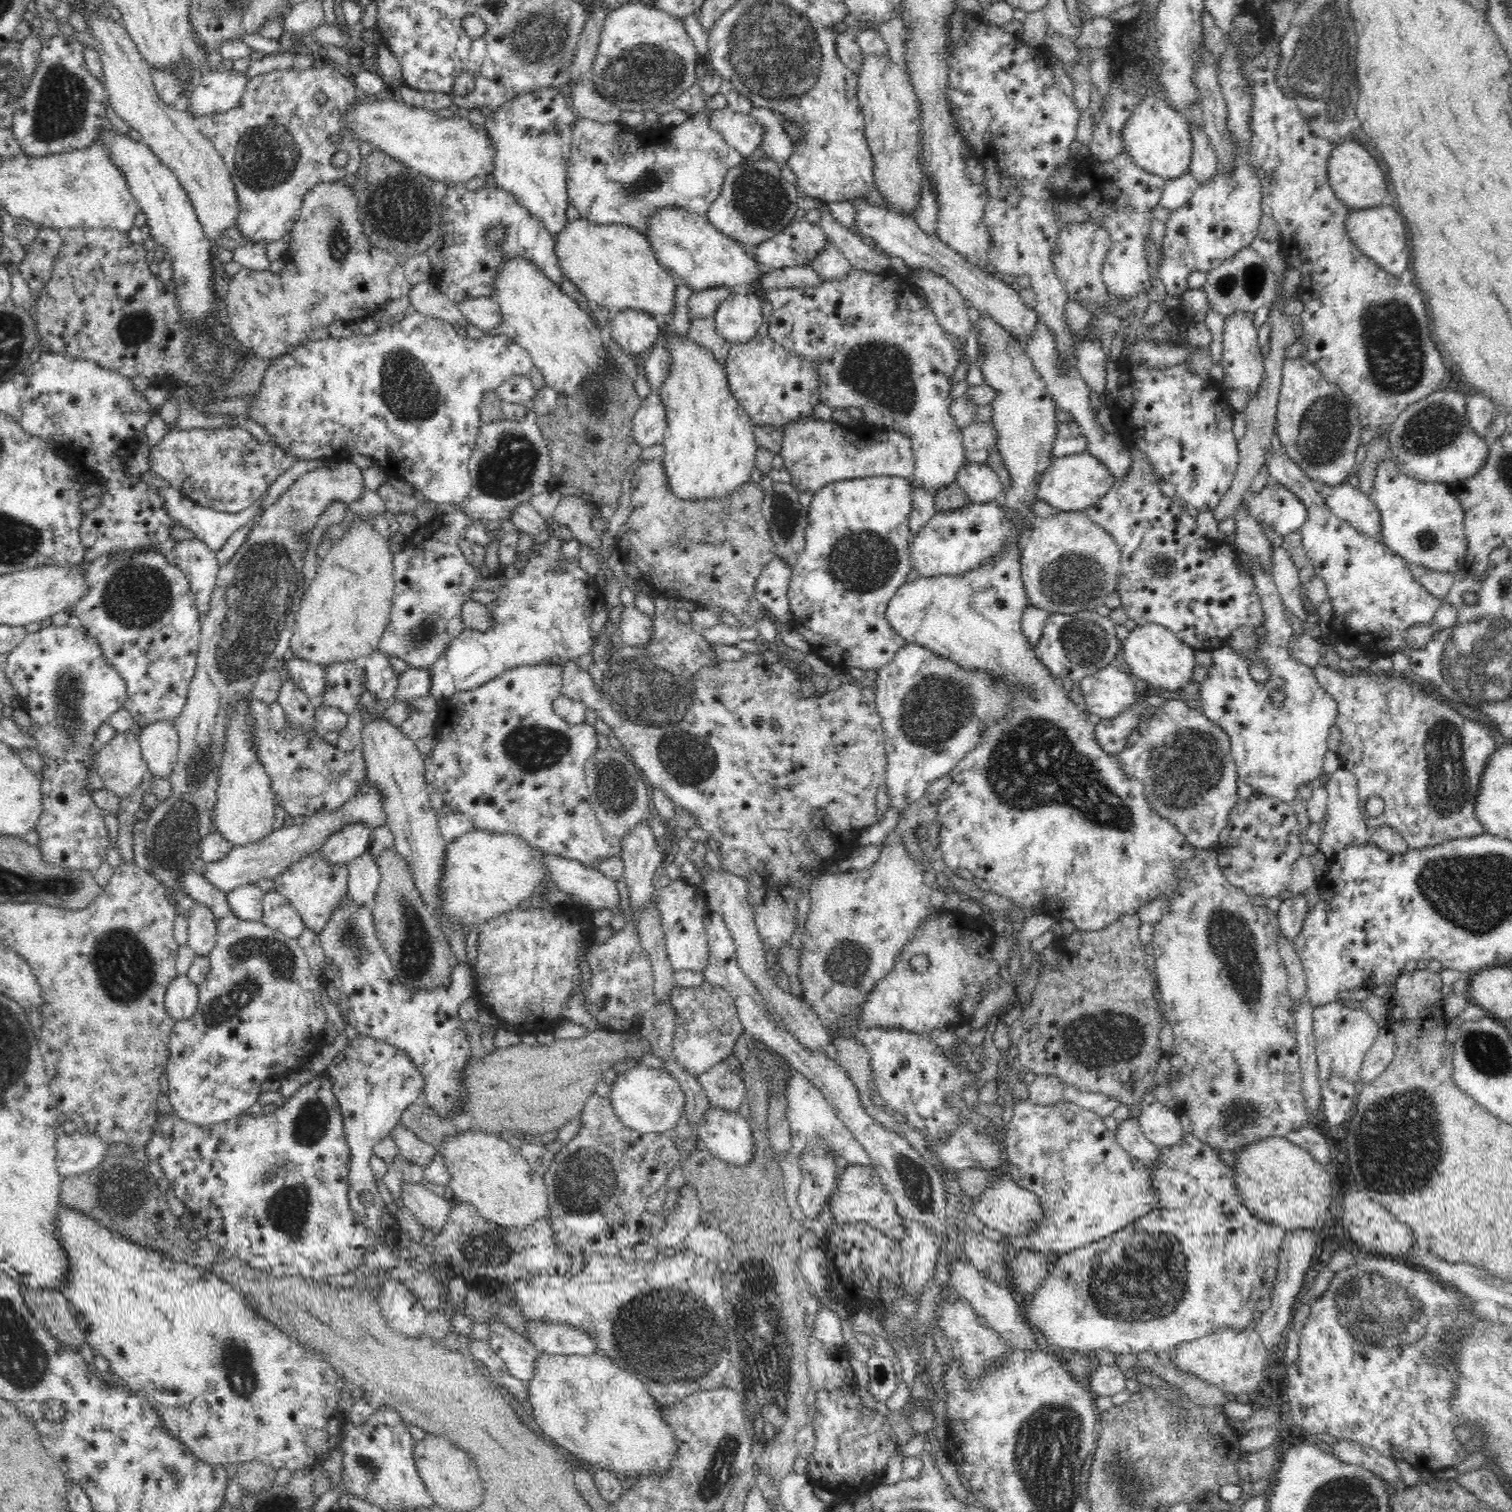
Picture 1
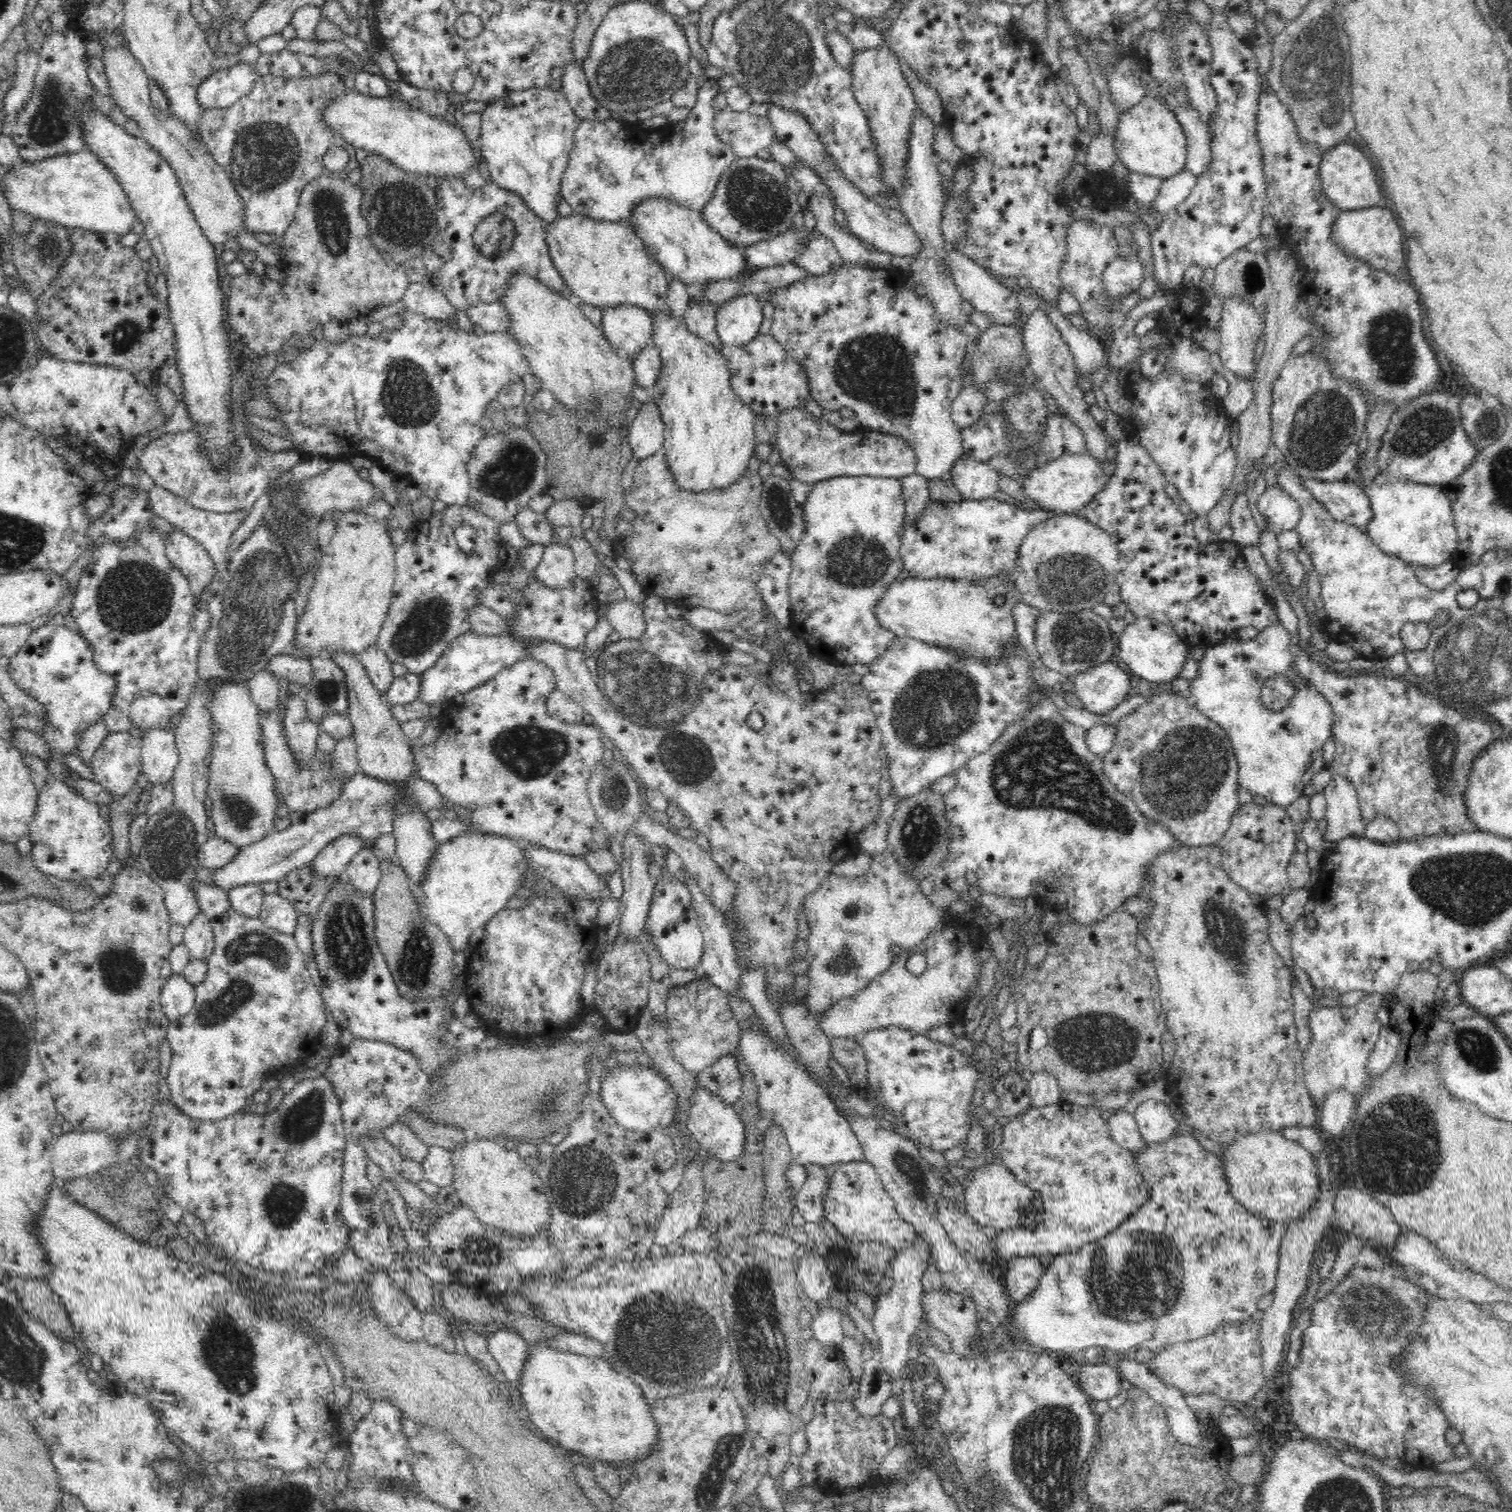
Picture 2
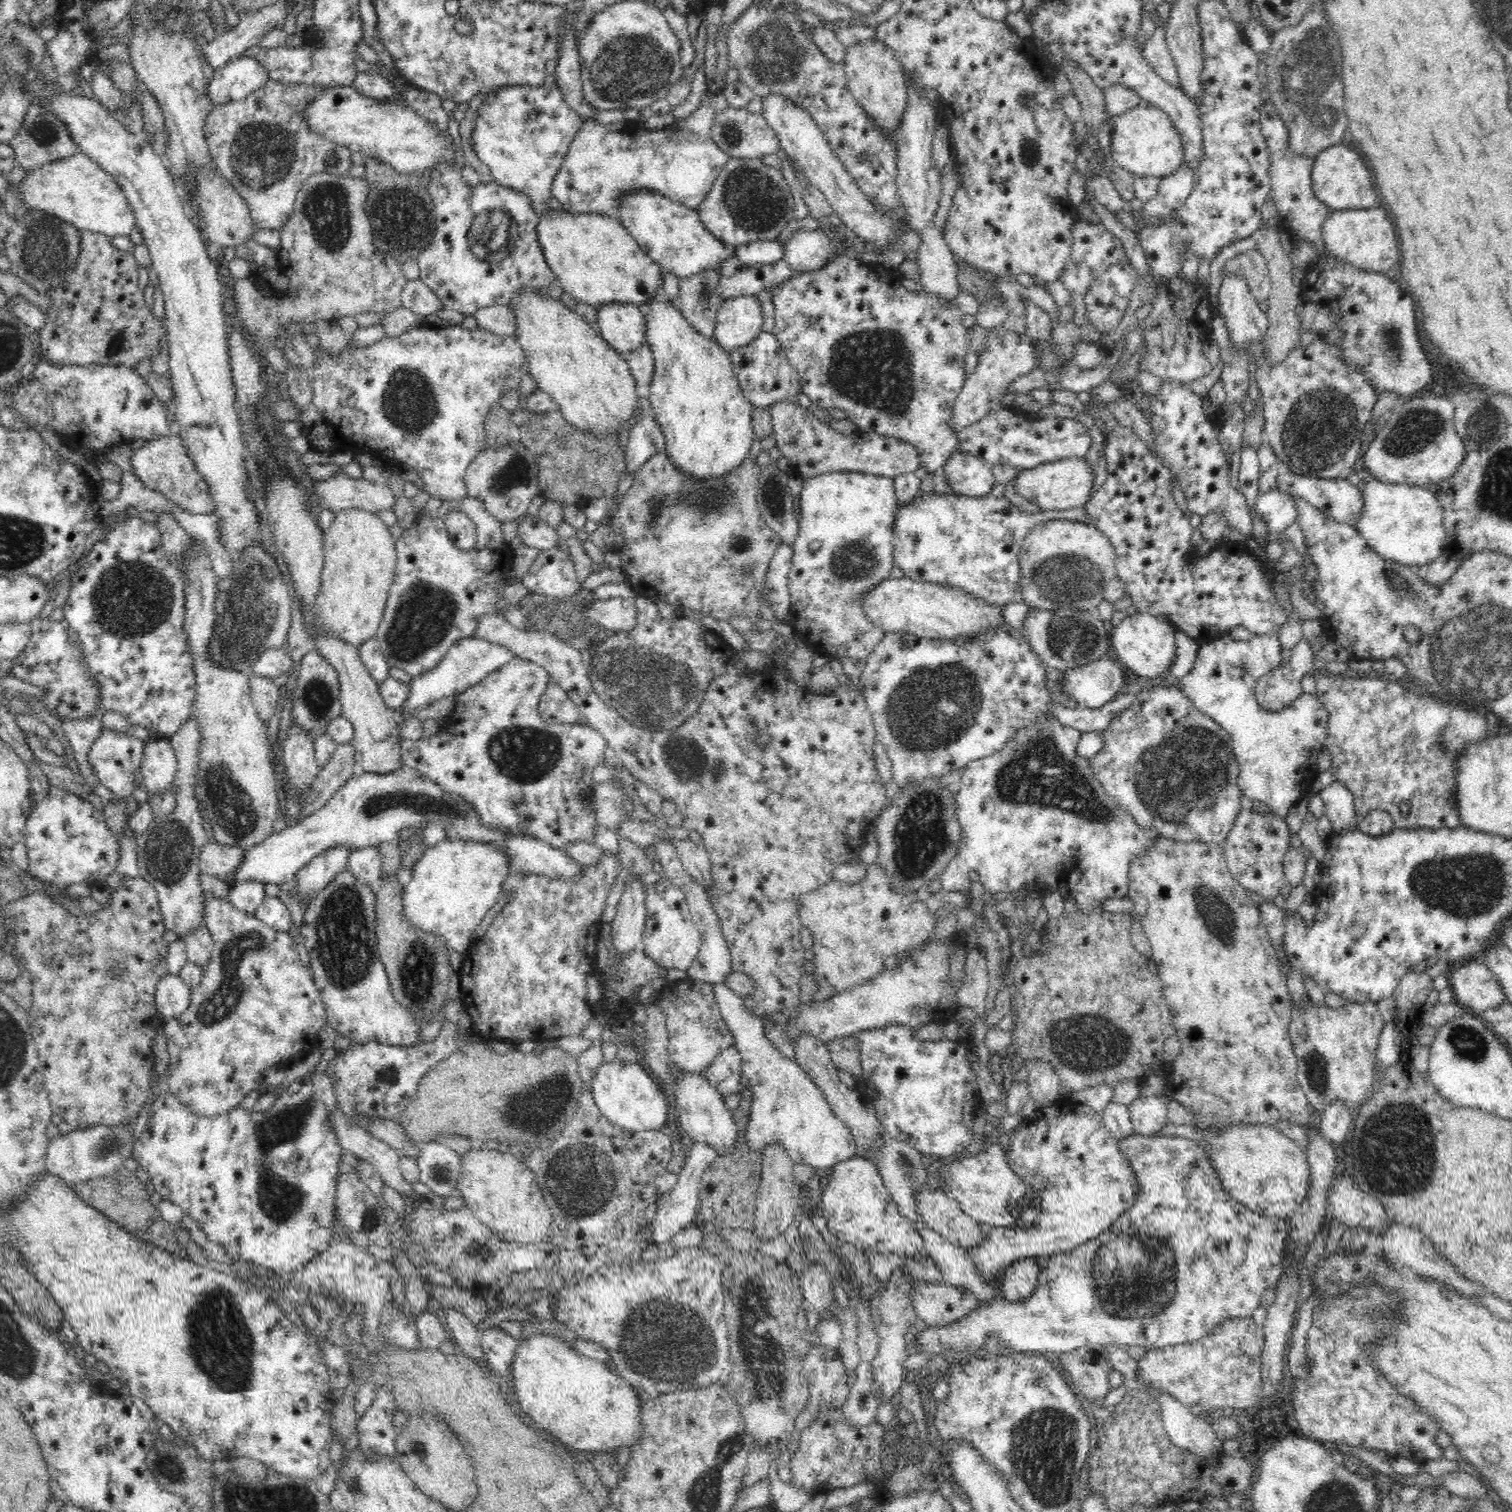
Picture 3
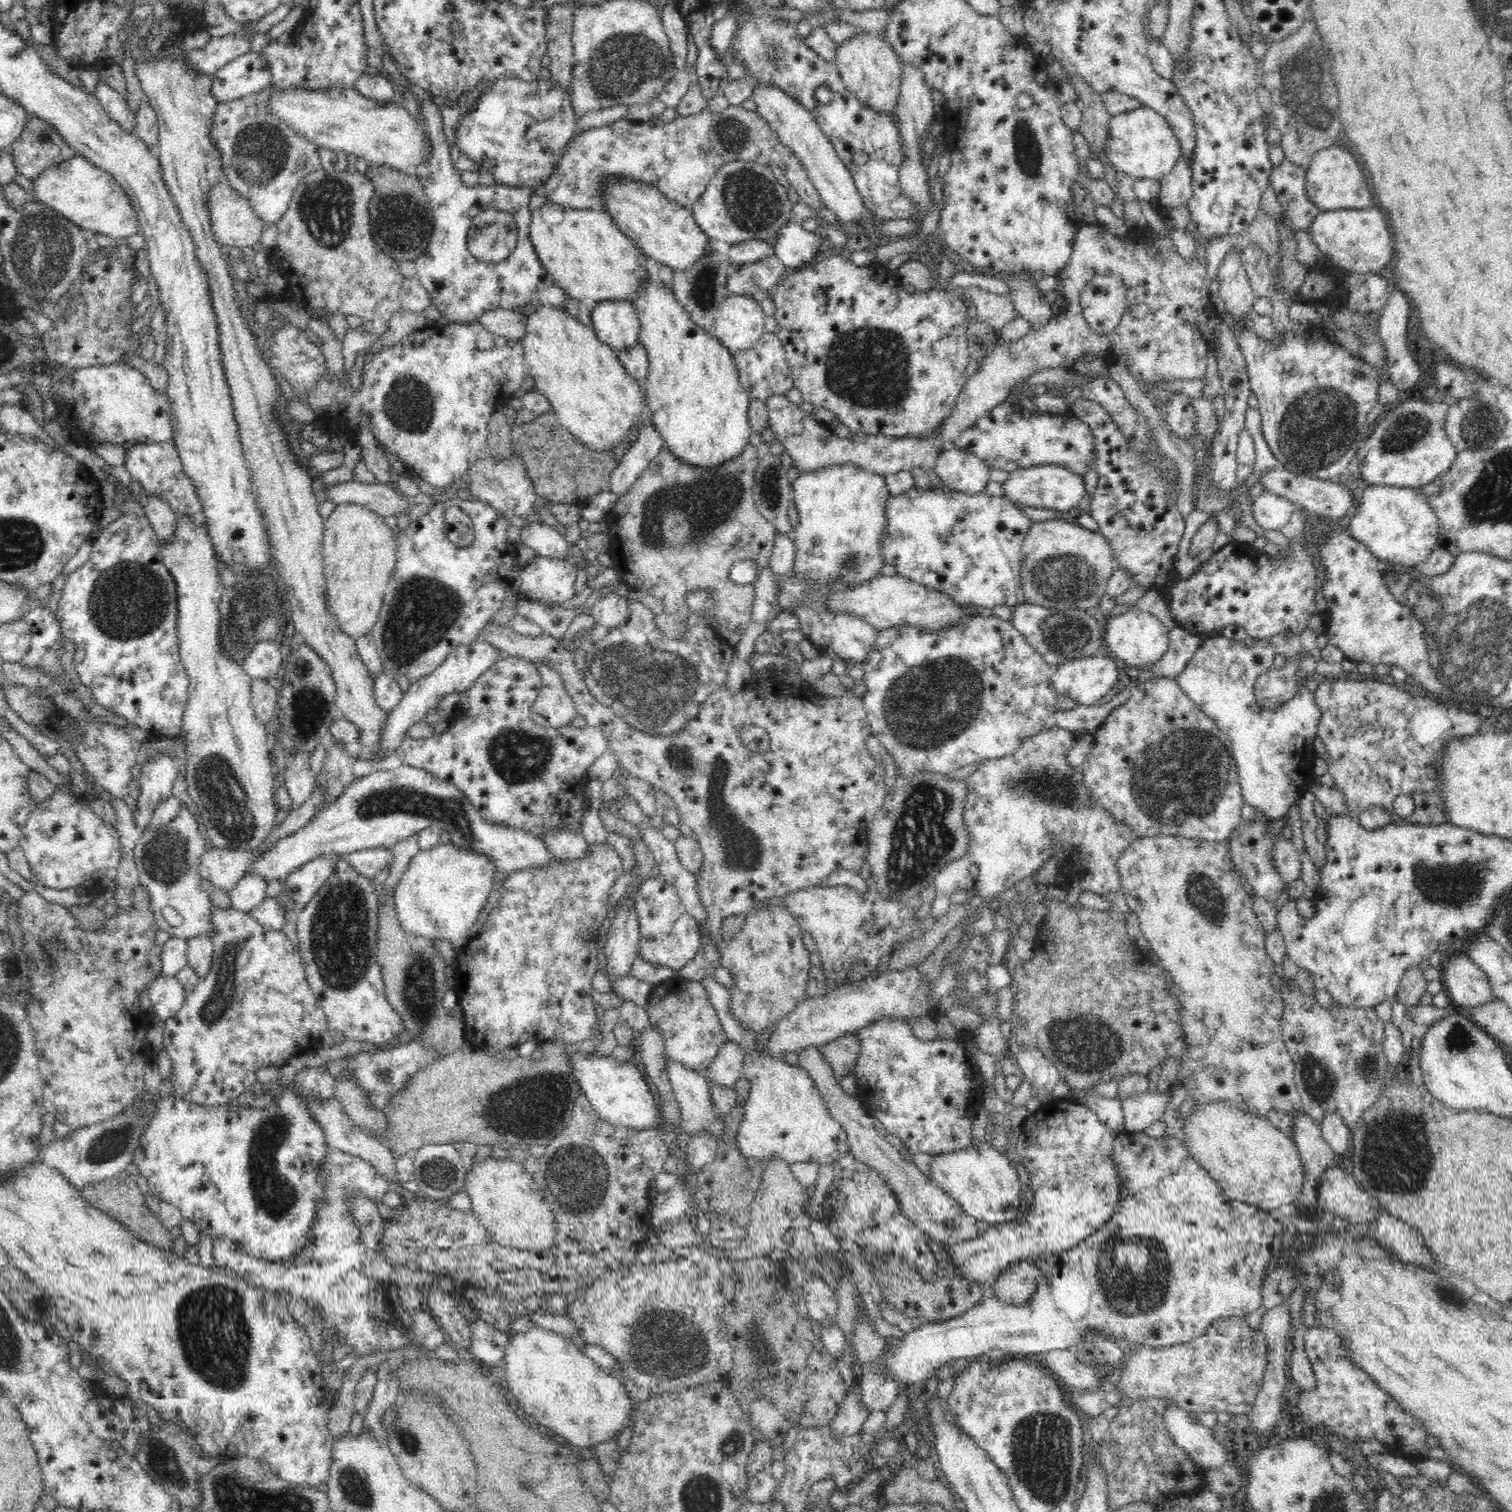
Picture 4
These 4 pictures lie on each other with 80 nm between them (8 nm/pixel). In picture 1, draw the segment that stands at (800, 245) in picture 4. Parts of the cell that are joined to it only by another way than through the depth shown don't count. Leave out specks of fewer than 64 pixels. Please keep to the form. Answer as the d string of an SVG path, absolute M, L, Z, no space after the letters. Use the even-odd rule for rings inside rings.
M828 243L809 265L824 281L842 280L853 269L849 260L832 243Z

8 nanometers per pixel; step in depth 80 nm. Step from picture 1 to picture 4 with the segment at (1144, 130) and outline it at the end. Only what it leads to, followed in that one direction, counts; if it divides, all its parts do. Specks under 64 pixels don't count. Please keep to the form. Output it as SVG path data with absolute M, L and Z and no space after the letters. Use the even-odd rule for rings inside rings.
M1144 106L1114 115L1109 120L1104 150L1117 172L1135 179L1160 179L1172 172L1182 156L1180 141L1169 122L1154 109Z

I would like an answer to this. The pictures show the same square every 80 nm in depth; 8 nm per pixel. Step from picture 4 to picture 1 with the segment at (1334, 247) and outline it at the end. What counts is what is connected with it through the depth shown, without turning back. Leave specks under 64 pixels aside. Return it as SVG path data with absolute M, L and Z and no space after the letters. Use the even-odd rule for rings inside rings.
M1377 206L1366 210L1350 210L1346 218L1346 234L1366 256L1369 256L1380 268L1399 276L1408 266L1408 238L1406 238L1405 219L1392 206Z

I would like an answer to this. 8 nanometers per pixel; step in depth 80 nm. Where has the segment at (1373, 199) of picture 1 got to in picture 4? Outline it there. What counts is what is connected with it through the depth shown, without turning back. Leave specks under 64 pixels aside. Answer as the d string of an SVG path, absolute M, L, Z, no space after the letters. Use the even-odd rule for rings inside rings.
M1336 144L1316 152L1307 166L1305 179L1305 191L1309 201L1322 211L1348 208L1362 210L1372 207L1372 192L1368 188L1366 178L1362 176L1358 162L1352 158L1350 152L1342 150Z

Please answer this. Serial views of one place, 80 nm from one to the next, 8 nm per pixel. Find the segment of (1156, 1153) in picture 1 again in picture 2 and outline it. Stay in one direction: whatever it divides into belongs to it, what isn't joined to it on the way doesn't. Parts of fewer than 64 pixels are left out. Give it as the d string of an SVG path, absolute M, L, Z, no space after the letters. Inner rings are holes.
M1115 1109L1107 1120L1107 1127L1116 1143L1128 1149L1132 1154L1145 1147L1146 1142L1139 1133L1136 1119L1133 1114L1124 1111L1124 1109Z

